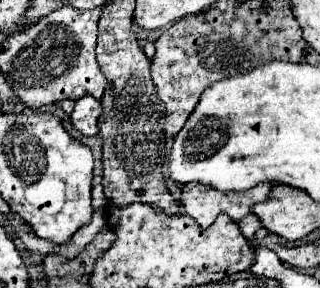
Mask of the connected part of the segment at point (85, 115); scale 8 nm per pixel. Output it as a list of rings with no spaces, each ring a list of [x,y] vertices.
[[[84,96],[76,102],[76,108],[72,112],[72,124],[86,136],[98,134],[98,118],[102,114],[100,100],[92,96]]]

